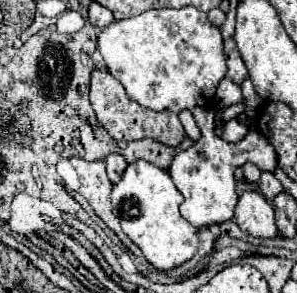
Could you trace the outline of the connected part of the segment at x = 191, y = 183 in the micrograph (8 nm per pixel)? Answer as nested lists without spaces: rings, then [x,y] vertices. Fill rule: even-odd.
[[[194,108],[192,110],[194,120],[198,128],[202,130],[202,138],[188,150],[174,156],[170,166],[170,176],[176,184],[176,188],[182,192],[184,202],[180,206],[182,216],[196,228],[210,226],[210,224],[222,224],[228,222],[234,216],[234,206],[238,202],[236,196],[236,180],[234,170],[242,166],[244,162],[262,162],[262,170],[274,172],[278,166],[276,152],[272,144],[258,132],[250,132],[246,138],[242,138],[236,144],[224,142],[214,134],[214,110],[206,108]]]

